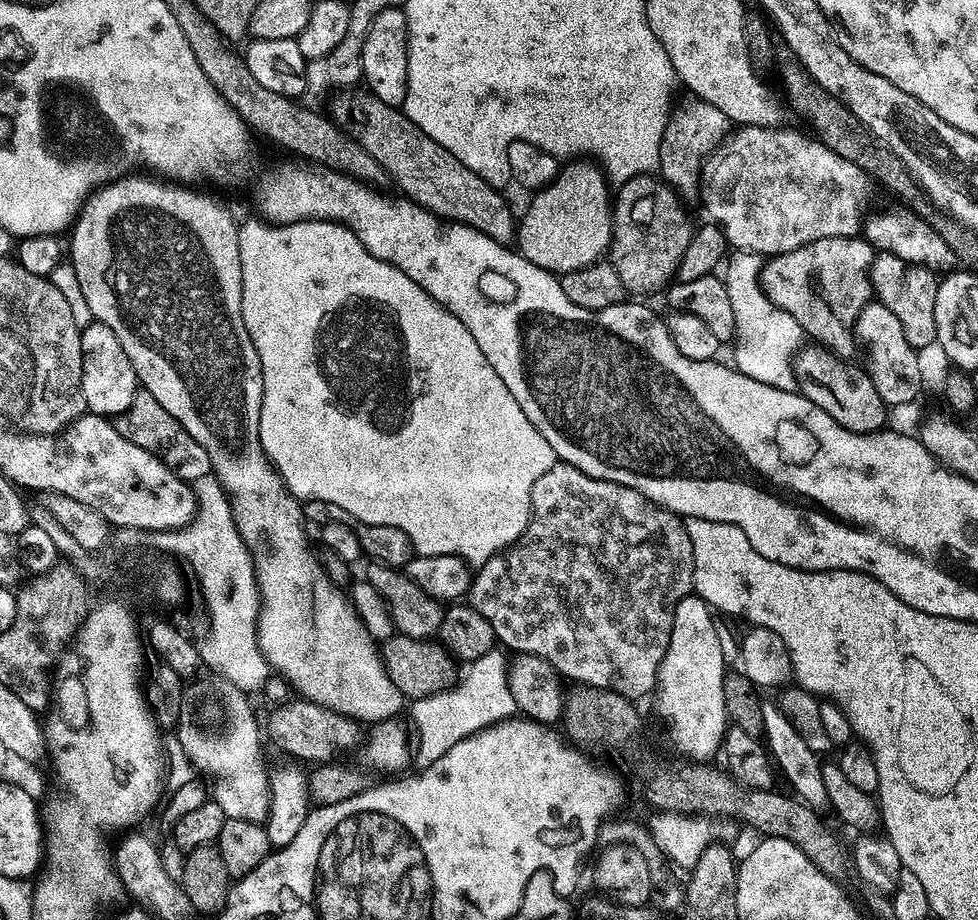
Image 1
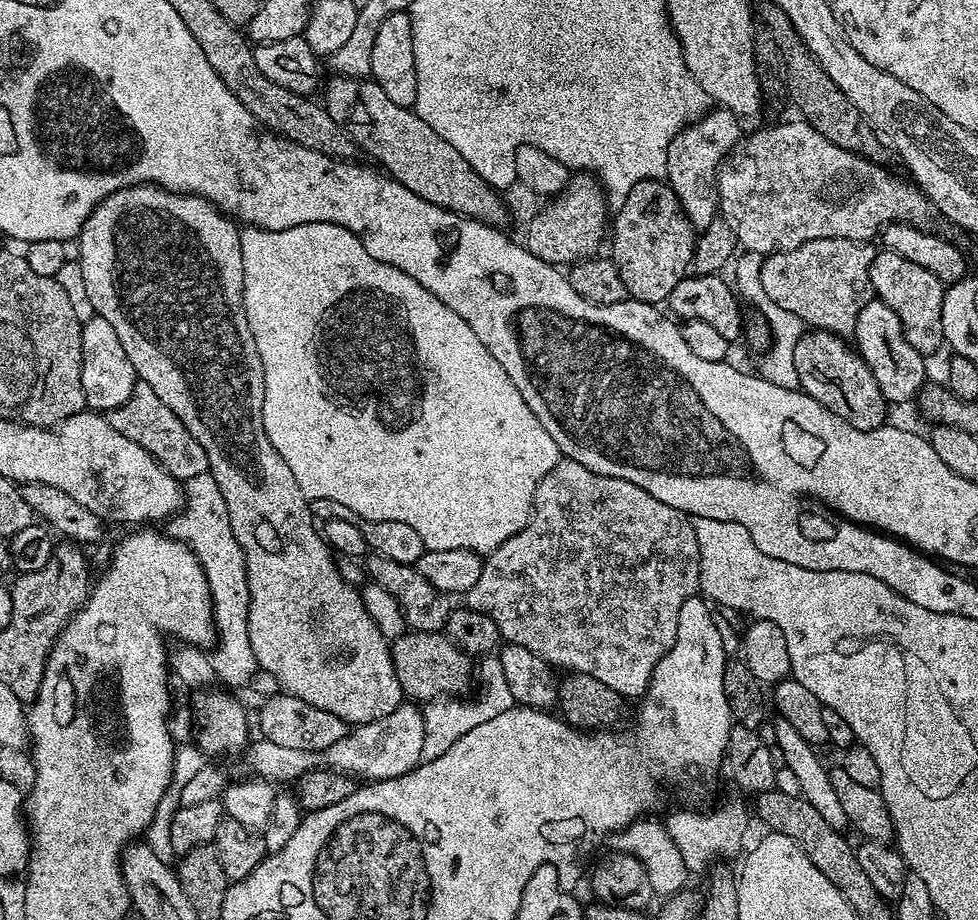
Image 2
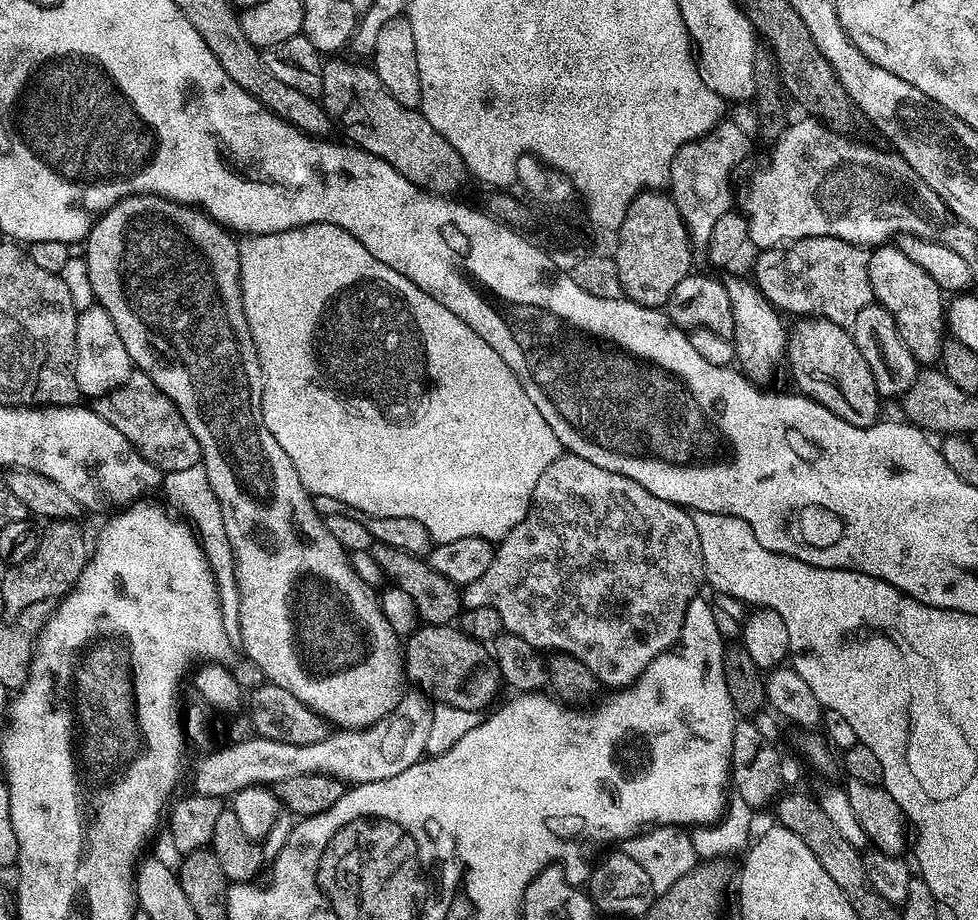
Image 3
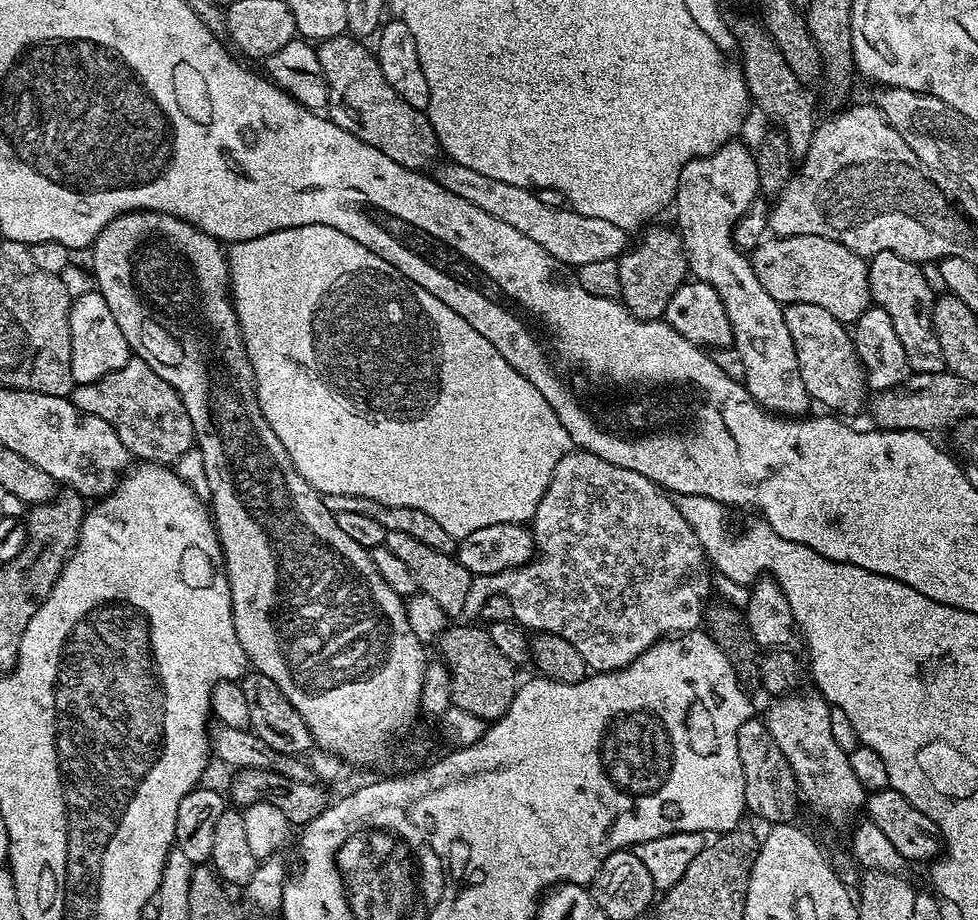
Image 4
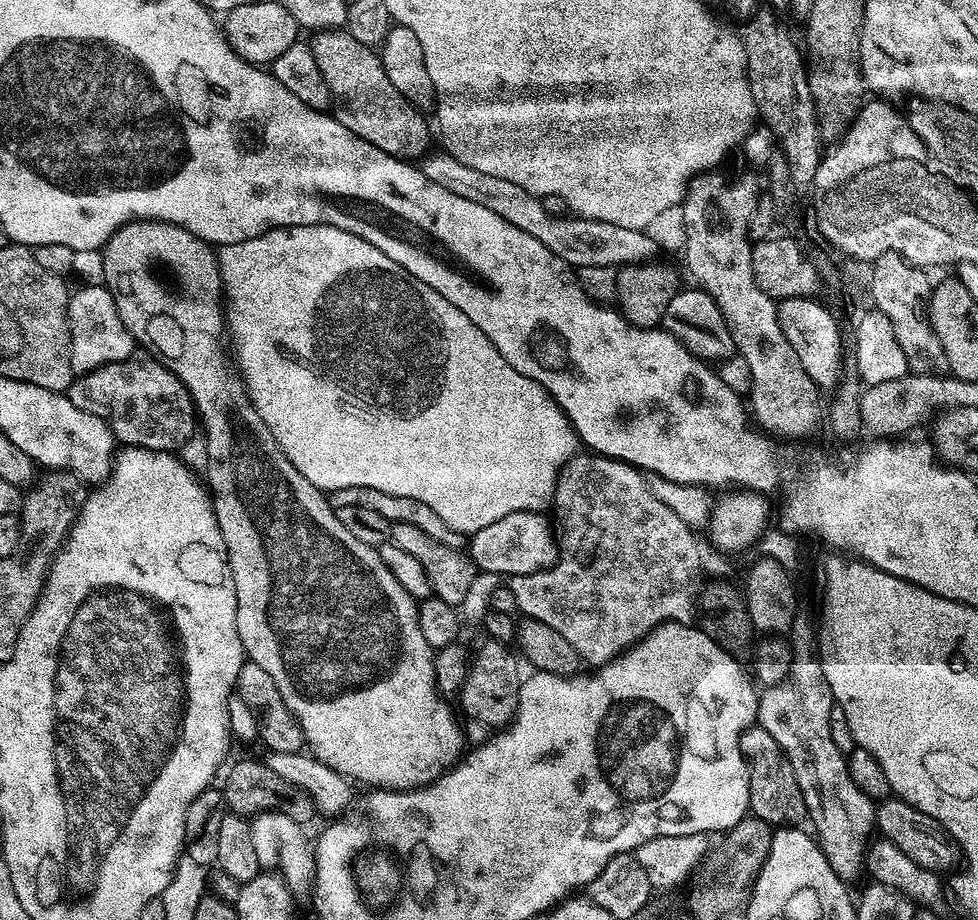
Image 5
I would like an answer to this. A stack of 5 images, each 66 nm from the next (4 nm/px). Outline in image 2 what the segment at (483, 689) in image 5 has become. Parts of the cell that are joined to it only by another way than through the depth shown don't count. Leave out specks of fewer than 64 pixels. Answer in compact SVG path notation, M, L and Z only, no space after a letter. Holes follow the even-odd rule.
M415 630L405 631L404 635L391 641L392 661L400 688L404 691L405 697L416 702L431 702L440 697L456 698L468 688L468 683L474 680L474 660L464 649L459 648L453 640L449 640L443 631L439 632L418 632Z

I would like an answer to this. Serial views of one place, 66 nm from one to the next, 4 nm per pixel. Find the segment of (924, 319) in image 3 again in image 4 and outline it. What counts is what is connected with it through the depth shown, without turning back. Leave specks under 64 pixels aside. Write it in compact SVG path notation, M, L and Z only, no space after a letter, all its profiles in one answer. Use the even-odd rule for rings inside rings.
M875 252L868 260L868 281L875 307L886 310L890 314L890 322L894 322L894 330L906 350L908 367L913 373L917 372L943 372L945 371L942 350L934 342L924 344L924 328L926 332L926 318L931 317L932 306L934 303L934 291L928 285L928 276L923 272L925 270L919 263L907 261L906 258L899 257L892 252Z

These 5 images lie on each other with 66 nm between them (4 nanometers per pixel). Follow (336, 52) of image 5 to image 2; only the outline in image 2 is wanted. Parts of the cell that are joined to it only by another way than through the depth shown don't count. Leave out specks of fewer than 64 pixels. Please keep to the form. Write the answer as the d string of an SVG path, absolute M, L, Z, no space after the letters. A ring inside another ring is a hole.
M333 75L333 80L329 82L328 89L324 92L322 103L324 109L334 118L337 126L352 139L353 145L364 152L369 152L375 163L379 165L385 173L391 175L406 190L418 194L418 198L426 198L434 206L442 206L451 212L459 212L461 216L469 216L472 220L480 220L484 224L493 226L504 226L508 220L508 212L504 209L504 204L499 200L497 189L491 188L488 183L446 142L446 138L438 138L422 118L418 118L412 108L399 108L386 98L382 91L382 86L378 86L371 78L361 78L358 76Z

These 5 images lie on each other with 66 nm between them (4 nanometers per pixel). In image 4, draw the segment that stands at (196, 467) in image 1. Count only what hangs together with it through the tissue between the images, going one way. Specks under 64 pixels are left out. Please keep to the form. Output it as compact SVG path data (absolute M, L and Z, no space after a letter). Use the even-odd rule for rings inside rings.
M130 358L126 366L94 382L76 384L70 399L80 412L94 414L110 425L125 450L139 461L172 466L196 443L196 431L182 398L144 360Z

